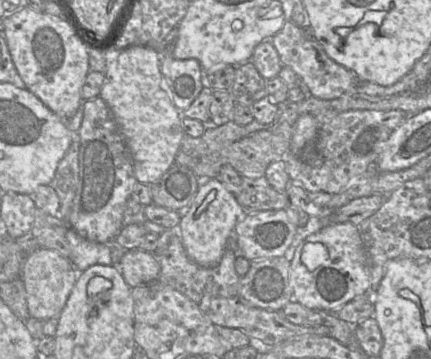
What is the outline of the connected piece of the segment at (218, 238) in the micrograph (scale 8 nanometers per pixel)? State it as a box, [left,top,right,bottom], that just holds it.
[178,178,241,266]

